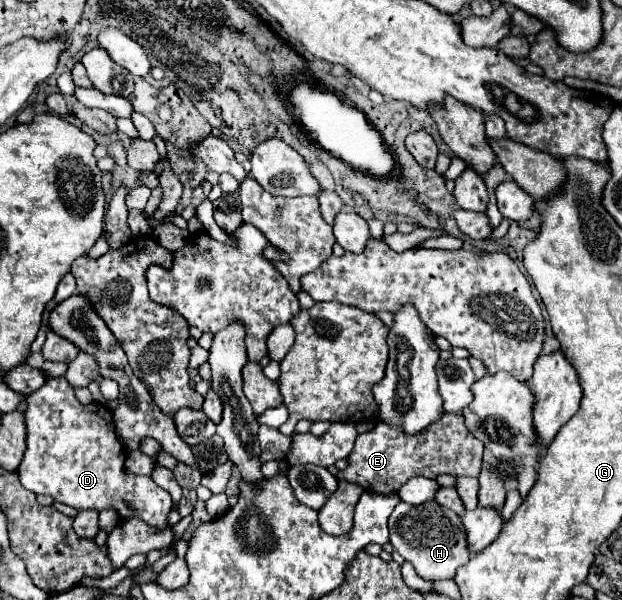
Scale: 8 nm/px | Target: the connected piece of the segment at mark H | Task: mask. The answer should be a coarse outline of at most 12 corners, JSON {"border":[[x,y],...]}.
{"border":[[436,501],[398,503],[394,551],[426,581],[472,557],[462,519]]}

